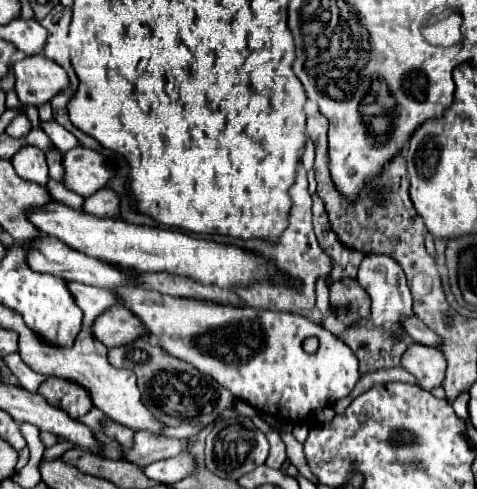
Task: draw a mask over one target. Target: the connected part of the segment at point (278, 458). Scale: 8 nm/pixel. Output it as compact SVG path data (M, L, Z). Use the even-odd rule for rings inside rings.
M269 432L267 434L267 440L269 440L269 444L271 444L271 454L269 454L269 458L267 458L267 466L269 468L281 468L283 466L283 462L285 462L285 458L287 458L287 454L285 454L285 444L283 444L283 440L281 440L281 436L277 434L277 432Z

